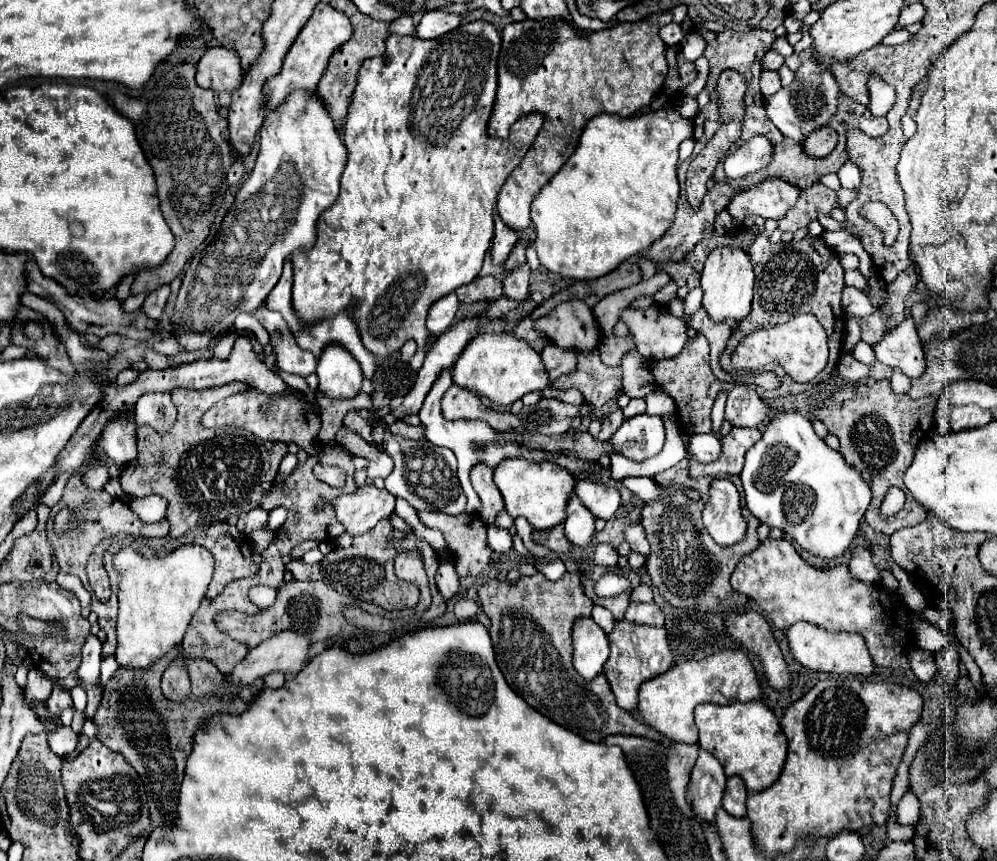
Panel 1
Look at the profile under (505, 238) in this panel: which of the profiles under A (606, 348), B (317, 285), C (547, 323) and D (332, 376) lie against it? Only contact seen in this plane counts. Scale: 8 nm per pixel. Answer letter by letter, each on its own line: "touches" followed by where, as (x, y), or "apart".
A: apart
B: touches (493, 231)
C: apart
D: apart

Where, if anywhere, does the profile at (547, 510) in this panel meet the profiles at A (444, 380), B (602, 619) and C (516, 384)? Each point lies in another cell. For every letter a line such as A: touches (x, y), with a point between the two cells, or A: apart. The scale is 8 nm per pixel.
A: touches (538, 462)
B: apart
C: apart

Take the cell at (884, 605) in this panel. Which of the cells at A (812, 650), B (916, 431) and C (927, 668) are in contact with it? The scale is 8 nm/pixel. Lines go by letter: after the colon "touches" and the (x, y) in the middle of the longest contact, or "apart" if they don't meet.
A: touches (842, 631)
B: apart
C: touches (909, 659)

